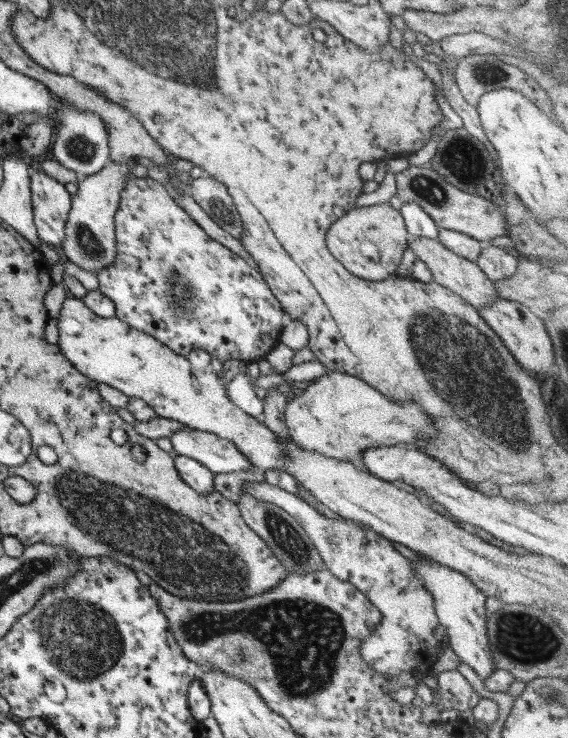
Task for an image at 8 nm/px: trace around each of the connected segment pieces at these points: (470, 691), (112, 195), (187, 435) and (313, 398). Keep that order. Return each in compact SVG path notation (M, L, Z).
M458 670L444 671L438 676L437 691L440 693L436 704L438 711L455 708L457 712L474 708L481 697Z
M130 160L128 163L110 163L105 168L102 168L98 173L89 175L88 177L81 177L79 179L79 187L78 192L76 195L71 196L71 210L70 214L67 216L67 224L65 226L65 237L64 240L61 242L62 246L62 254L64 254L65 258L70 262L74 262L74 264L90 273L96 275L96 273L102 271L102 269L106 269L112 265L115 261L117 250L116 250L116 243L115 243L115 214L118 211L119 206L119 198L122 196L122 189L125 187L125 180L128 176L132 176L132 173L129 169L129 163L132 165L137 164L138 162L145 161L138 161L138 160Z
M185 427L171 434L169 439L178 455L201 462L213 473L236 473L254 467L232 441L214 433Z
M330 371L313 380L301 396L295 396L288 401L285 412L285 423L289 428L288 436L304 450L313 450L324 456L354 462L362 458L367 448L374 446L390 446L397 442L410 442L420 444L433 439L437 428L430 415L421 410L417 402L401 404L392 400L379 390L372 388L364 379L356 378L350 374Z

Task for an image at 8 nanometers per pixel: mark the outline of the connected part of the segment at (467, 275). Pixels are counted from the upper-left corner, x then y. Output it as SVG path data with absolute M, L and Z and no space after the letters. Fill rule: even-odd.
M414 237L408 243L408 249L412 249L414 254L428 266L432 281L444 286L448 290L453 290L459 294L466 302L478 308L489 306L499 298L494 282L490 281L486 274L478 267L476 261L462 258L458 254L448 250L444 244L434 238Z

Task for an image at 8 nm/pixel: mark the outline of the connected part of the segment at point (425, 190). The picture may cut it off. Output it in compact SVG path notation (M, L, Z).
M410 165L408 169L396 174L396 195L403 203L416 203L423 212L428 213L430 218L440 229L455 230L467 234L470 238L480 241L483 245L489 243L496 236L509 236L505 215L496 204L480 197L460 190L446 182L440 174L426 166Z

